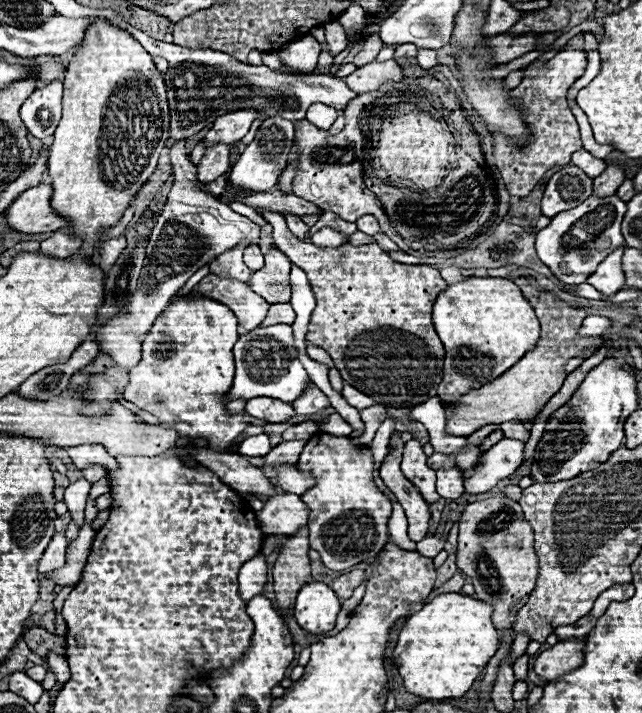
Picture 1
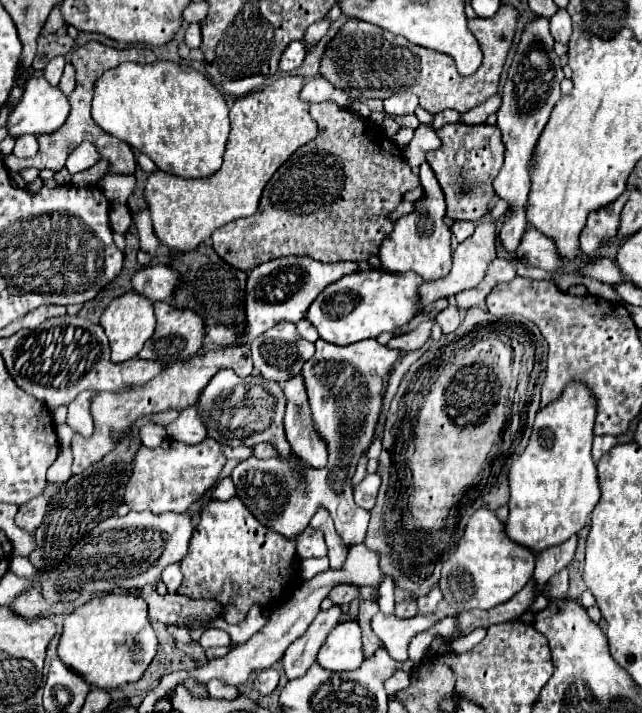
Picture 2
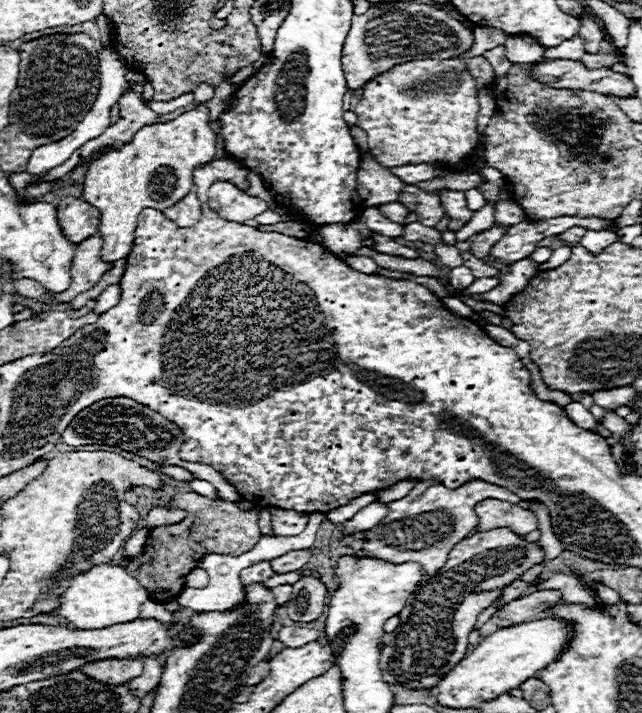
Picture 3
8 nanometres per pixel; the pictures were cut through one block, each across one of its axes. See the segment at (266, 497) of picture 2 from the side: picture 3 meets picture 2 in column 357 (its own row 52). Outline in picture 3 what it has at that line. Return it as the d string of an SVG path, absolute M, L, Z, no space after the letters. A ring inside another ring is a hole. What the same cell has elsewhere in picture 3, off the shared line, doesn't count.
M390 2L390 4L374 4L366 14L354 16L352 18L352 28L348 32L348 40L344 42L342 50L342 68L346 72L346 82L348 90L358 90L372 78L380 76L392 66L398 66L402 62L412 62L412 60L448 60L456 58L458 54L464 54L472 48L474 44L474 34L472 30L464 28L456 18L450 18L444 10L434 10L424 4L416 2ZM508 36L508 42L504 44L506 52L504 56L512 64L526 64L526 62L540 62L544 58L544 47L534 42L528 36Z

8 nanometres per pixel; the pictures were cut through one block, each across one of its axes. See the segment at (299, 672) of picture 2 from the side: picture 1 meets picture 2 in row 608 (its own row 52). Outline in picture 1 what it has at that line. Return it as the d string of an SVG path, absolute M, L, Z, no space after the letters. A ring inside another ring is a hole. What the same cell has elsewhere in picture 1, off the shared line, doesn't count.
M332 22L332 24L326 24L324 28L326 28L326 50L328 50L332 56L340 54L340 52L348 46L348 40L346 40L346 36L344 36L342 26L340 26L338 22Z

